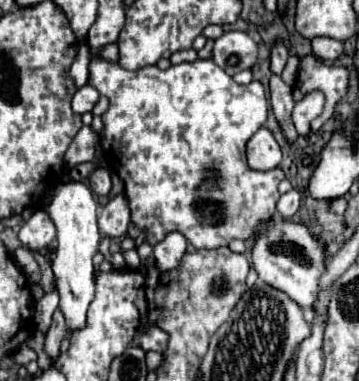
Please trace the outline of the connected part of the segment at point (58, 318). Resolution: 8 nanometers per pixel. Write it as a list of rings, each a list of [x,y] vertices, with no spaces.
[[[57,310],[53,314],[53,324],[45,336],[45,352],[51,360],[57,360],[59,358],[59,344],[61,340],[65,338],[67,334],[67,326],[65,326],[65,320],[63,320],[63,314]]]

